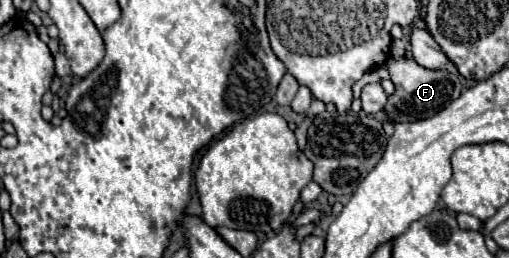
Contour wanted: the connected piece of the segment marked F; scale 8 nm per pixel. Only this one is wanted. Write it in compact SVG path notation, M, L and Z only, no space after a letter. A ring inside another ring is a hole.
M389 57L383 67L389 71L389 77L395 85L395 93L387 97L387 107L385 107L387 119L393 123L427 119L431 115L439 113L441 109L445 109L463 91L461 75L453 69L451 71L445 67L443 69L427 69L407 57Z

